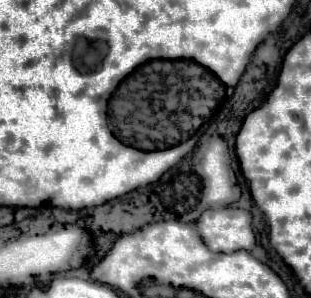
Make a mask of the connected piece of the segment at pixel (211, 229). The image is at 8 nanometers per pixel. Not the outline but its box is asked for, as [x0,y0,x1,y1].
[196,209,256,253]

